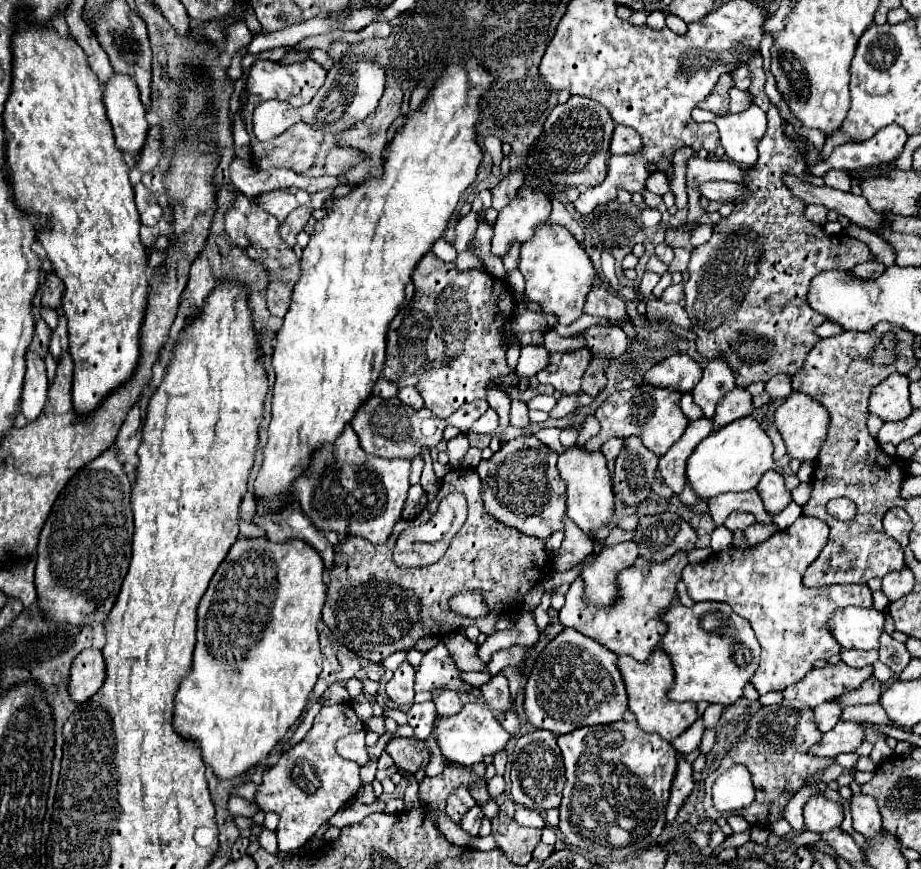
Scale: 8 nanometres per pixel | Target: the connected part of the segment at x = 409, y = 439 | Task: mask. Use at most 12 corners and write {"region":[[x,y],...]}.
{"region":[[370,396],[352,428],[368,454],[414,458],[446,422]]}

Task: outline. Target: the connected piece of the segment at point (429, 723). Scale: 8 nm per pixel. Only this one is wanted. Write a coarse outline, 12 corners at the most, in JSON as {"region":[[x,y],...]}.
{"region":[[434,702],[413,703],[408,724],[418,740],[429,737],[438,716]]}

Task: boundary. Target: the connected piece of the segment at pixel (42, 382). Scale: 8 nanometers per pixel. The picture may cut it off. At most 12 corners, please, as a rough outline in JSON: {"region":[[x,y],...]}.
{"region":[[26,354],[26,378],[20,410],[28,422],[46,404],[44,360]]}

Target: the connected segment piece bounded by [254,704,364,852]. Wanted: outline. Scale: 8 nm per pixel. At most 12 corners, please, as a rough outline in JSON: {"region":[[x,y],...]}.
{"region":[[348,704],[322,706],[304,740],[262,774],[254,802],[302,848],[362,786],[336,740]]}

